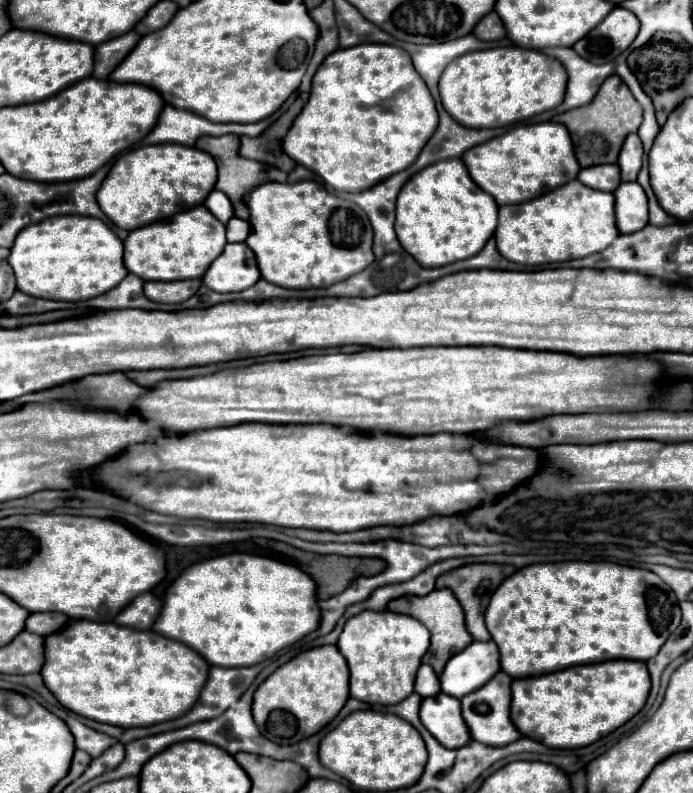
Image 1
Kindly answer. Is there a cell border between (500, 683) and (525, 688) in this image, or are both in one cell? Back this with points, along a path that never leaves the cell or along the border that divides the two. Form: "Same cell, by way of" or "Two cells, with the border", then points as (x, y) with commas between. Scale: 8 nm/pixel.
Two cells, with the border (513, 679), (513, 683), (511, 686), (510, 717), (511, 722), (514, 723), (514, 725), (518, 728), (518, 731), (520, 731), (520, 733), (523, 736)

